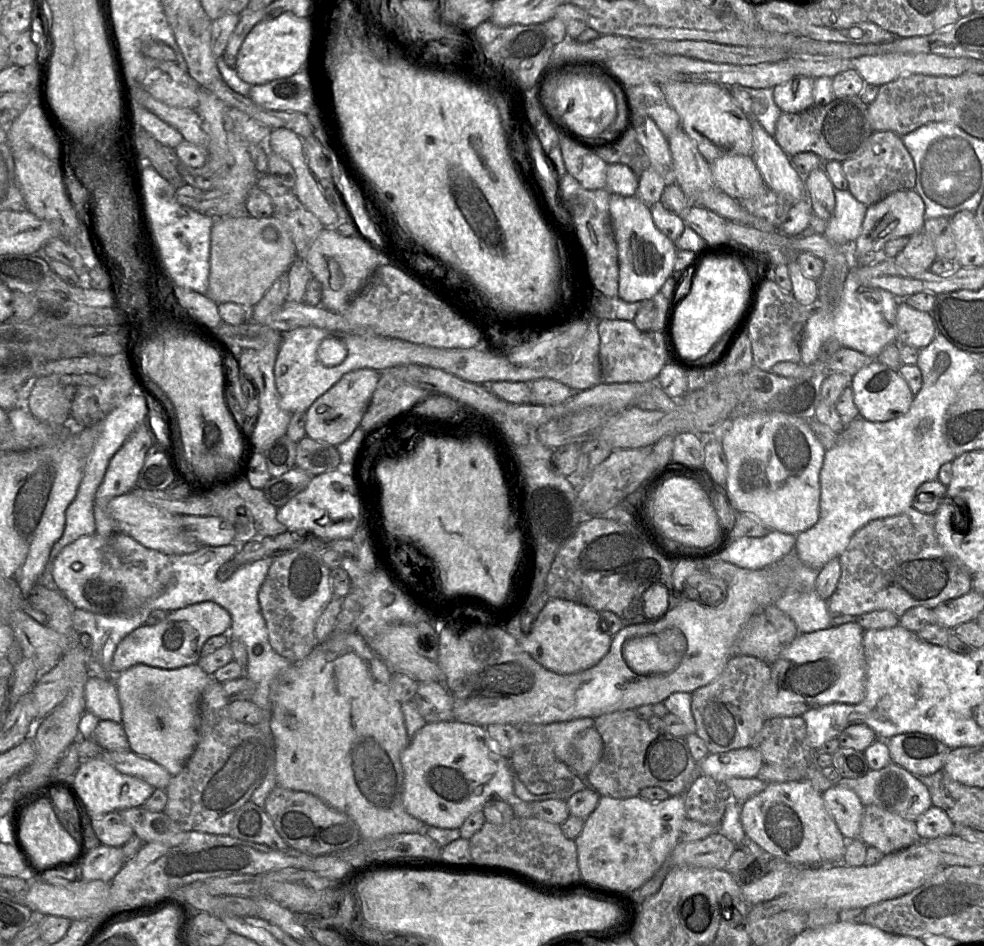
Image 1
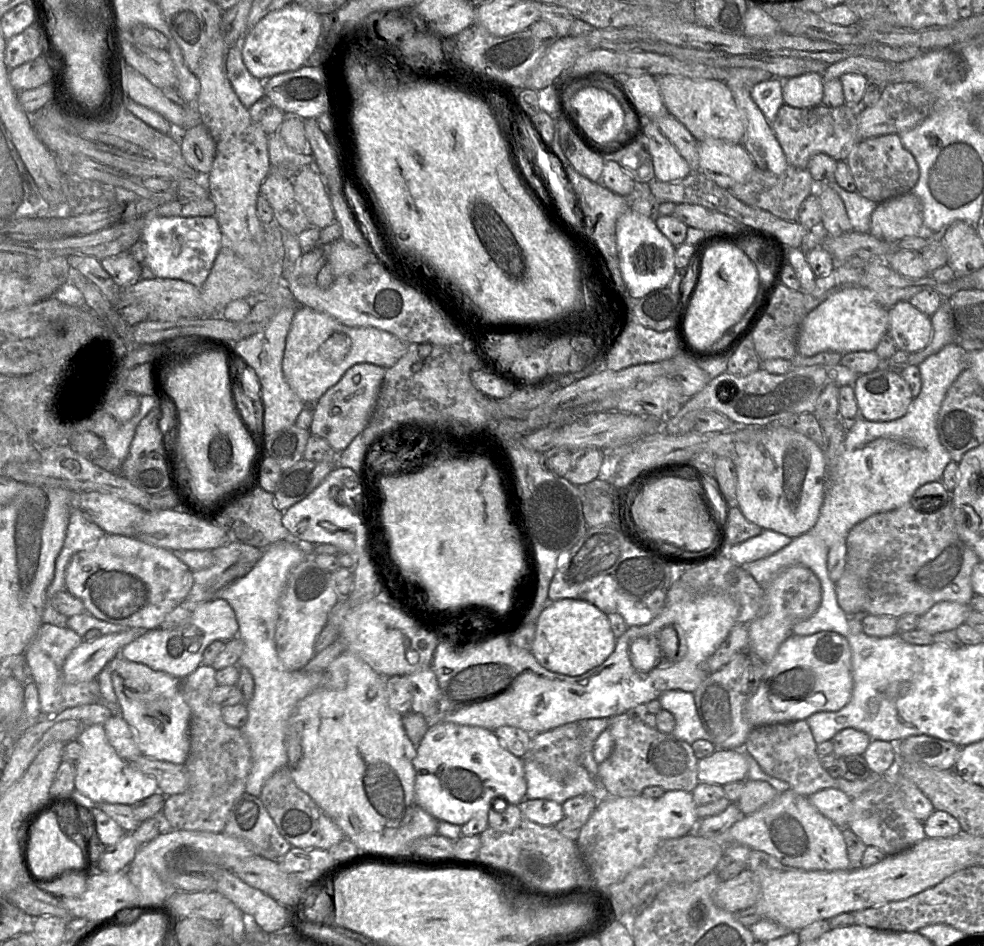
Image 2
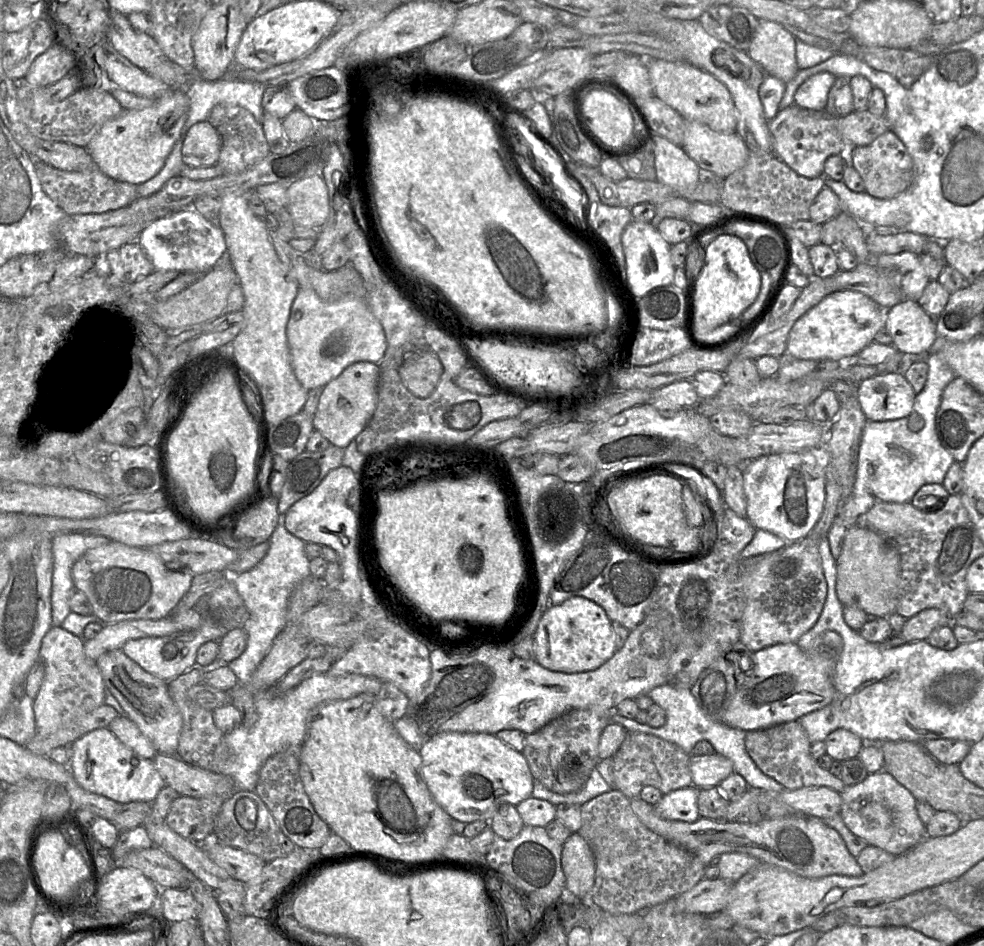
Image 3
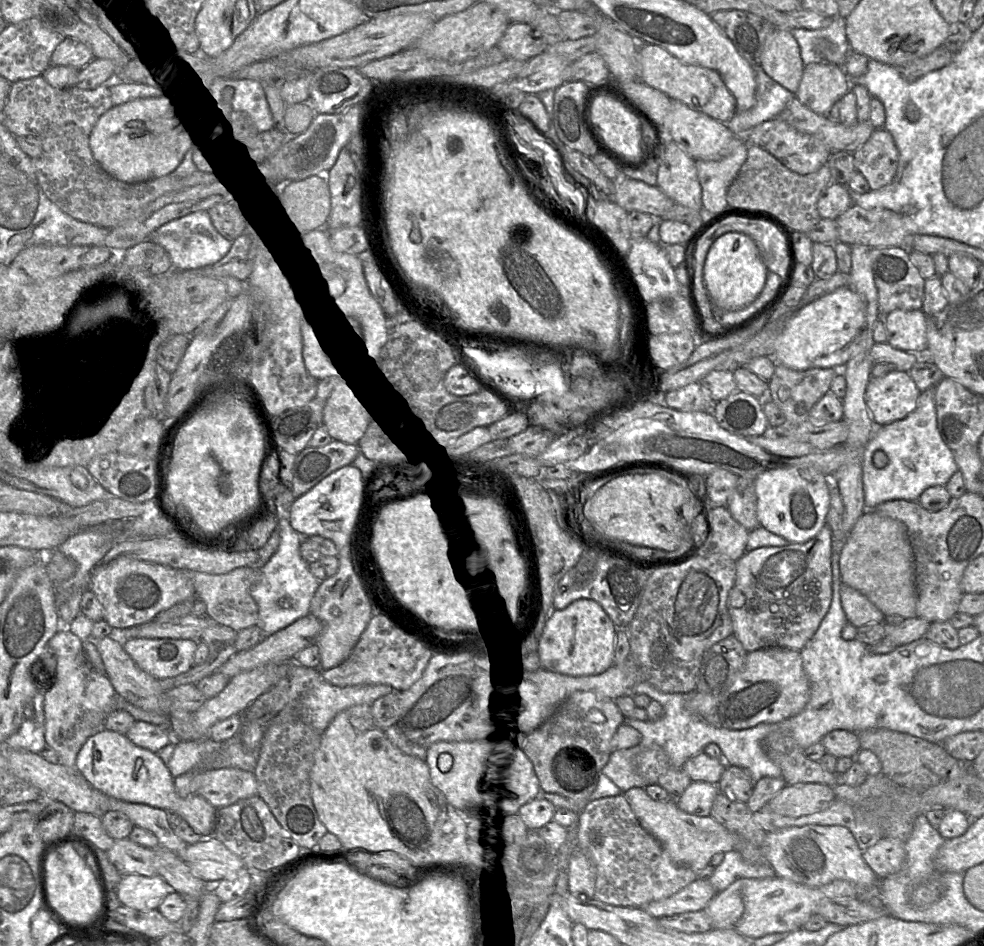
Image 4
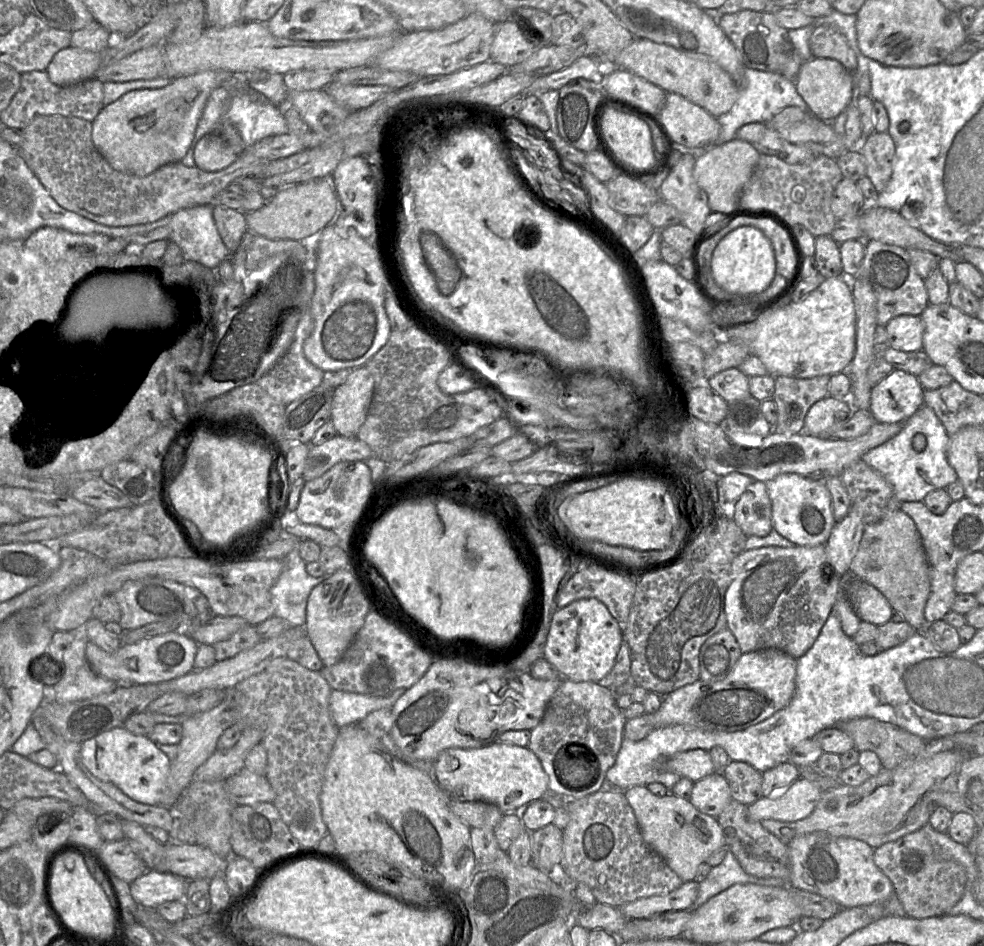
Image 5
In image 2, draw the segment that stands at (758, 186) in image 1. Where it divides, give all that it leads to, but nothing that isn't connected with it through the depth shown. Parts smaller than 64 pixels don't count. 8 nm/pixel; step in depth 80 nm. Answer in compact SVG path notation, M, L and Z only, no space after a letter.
M707 139L698 143L699 171L720 187L729 189L745 180L755 163L742 143Z

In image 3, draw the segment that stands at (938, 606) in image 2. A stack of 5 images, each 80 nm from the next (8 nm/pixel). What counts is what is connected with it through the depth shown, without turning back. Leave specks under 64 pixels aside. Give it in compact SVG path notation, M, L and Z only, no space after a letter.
M929 608L908 618L901 629L901 634L909 643L926 640L934 629L951 623L952 617L945 612Z

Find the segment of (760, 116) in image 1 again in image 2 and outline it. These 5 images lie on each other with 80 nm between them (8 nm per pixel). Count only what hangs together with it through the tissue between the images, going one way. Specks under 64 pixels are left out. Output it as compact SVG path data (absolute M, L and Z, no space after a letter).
M779 78L762 81L751 89L751 97L763 112L770 125L775 121L778 111L784 104L783 82Z

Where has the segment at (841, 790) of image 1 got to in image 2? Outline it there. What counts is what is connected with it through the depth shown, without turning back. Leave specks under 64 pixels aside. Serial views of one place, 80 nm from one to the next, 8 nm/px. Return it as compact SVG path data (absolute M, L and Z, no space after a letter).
M827 788L809 795L808 799L838 827L847 827L852 809L852 798L847 794L835 788Z

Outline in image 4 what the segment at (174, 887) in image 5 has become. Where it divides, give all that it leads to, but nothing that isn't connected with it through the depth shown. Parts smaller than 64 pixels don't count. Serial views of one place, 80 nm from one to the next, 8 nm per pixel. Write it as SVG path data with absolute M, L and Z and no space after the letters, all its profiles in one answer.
M122 875L116 890L118 902L136 910L158 909L164 898L174 892L173 887L160 875Z

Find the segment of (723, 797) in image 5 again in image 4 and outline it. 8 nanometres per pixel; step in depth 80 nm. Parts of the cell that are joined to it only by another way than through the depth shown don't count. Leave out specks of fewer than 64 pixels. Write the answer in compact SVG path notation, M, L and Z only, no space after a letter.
M691 782L686 790L674 798L677 806L684 812L700 817L710 815L713 801L720 792L718 784Z

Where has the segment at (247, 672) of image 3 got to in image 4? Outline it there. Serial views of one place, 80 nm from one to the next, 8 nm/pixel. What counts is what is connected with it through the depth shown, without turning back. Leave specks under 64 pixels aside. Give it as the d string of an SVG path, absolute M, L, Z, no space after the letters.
M281 518L278 522L280 543L277 551L260 569L259 580L251 588L251 596L258 606L257 626L264 637L270 636L310 614L310 603L321 580L309 569L309 563L300 553L303 537L293 529L290 520Z

